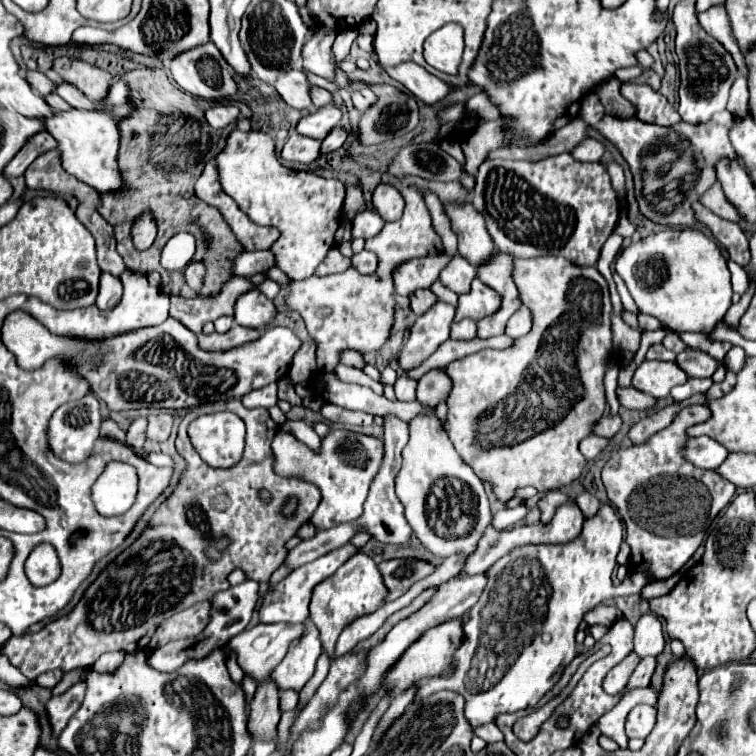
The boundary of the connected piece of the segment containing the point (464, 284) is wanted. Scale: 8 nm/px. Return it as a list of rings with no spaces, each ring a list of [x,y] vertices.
[[[454,256],[446,268],[440,272],[440,282],[456,294],[470,290],[470,282],[476,278],[476,268],[468,264],[462,256]]]

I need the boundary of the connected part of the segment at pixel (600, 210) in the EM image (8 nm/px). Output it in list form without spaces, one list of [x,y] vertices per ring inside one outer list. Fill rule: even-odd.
[[[570,154],[538,162],[482,162],[472,204],[484,216],[498,250],[514,258],[562,256],[578,266],[596,266],[600,250],[620,218],[620,200],[604,164],[578,162]]]

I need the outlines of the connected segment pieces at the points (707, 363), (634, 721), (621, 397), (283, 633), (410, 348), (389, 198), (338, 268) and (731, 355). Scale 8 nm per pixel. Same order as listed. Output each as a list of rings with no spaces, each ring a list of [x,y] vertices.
[[[684,350],[676,356],[676,364],[692,378],[710,378],[718,366],[716,360],[712,360],[706,352],[702,350]]]
[[[640,704],[630,710],[626,718],[626,736],[628,738],[646,738],[656,722],[656,708]]]
[[[618,386],[616,388],[616,394],[618,394],[618,402],[624,406],[624,408],[636,408],[636,410],[646,410],[650,406],[654,406],[654,398],[644,394],[644,392],[638,392],[636,388],[628,386],[628,388],[622,388]]]
[[[258,624],[230,640],[230,646],[238,652],[242,670],[262,682],[262,678],[266,678],[280,664],[288,646],[298,640],[302,632],[304,624]]]
[[[438,300],[430,312],[424,312],[406,340],[400,356],[400,366],[404,370],[416,368],[422,360],[426,360],[442,342],[450,336],[450,324],[454,320],[454,306]]]
[[[380,184],[374,190],[374,208],[382,216],[384,222],[396,222],[404,212],[404,200],[398,188],[390,184]]]
[[[334,246],[334,248],[326,254],[324,262],[318,266],[316,276],[338,274],[338,272],[344,272],[344,270],[348,270],[348,268],[350,268],[350,258],[344,258],[344,256],[340,254],[340,250]]]
[[[732,346],[732,350],[726,354],[724,366],[730,368],[732,372],[738,372],[738,368],[742,368],[742,360],[744,360],[744,350],[740,346]]]

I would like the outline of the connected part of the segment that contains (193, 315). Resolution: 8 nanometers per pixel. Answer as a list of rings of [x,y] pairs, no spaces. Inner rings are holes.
[[[230,278],[214,296],[196,296],[196,298],[182,298],[173,296],[170,302],[169,316],[178,318],[188,330],[202,332],[204,322],[216,320],[222,314],[234,314],[234,300],[242,292],[254,288],[246,278]]]

